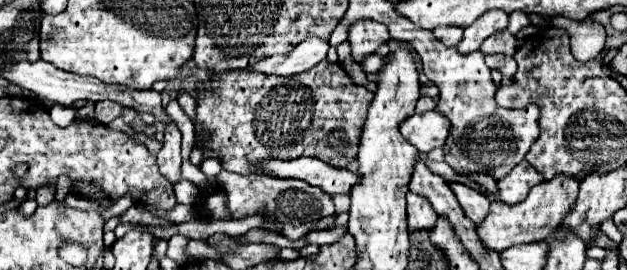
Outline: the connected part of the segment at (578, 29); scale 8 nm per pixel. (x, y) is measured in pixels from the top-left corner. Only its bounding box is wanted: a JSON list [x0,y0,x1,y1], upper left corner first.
[552,17,606,61]

